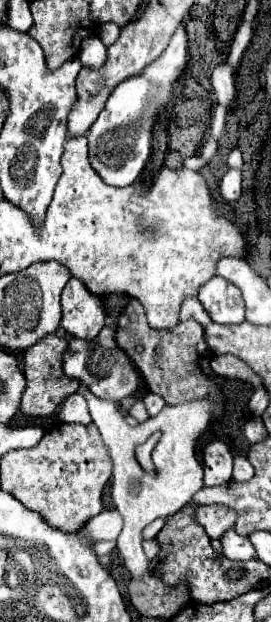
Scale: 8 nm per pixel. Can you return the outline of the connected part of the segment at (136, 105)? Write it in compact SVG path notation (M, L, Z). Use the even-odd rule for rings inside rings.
M179 27L177 33L171 37L169 47L165 47L159 59L149 63L139 75L125 79L113 89L105 109L99 113L97 121L87 131L91 167L101 175L105 183L115 187L125 187L125 185L131 185L141 175L151 155L153 125L157 117L165 111L173 95L175 81L185 71L187 61L189 61L187 35L185 35L185 29ZM151 111L157 111L157 113L151 113Z

